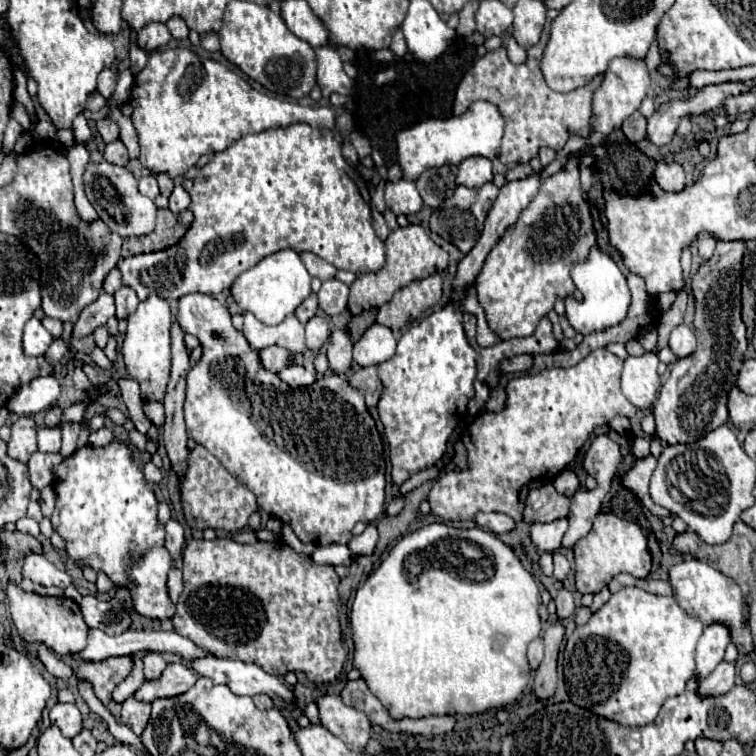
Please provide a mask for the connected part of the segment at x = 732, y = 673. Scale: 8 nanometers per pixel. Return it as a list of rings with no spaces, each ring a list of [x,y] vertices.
[[[722,661],[704,681],[700,681],[700,695],[722,695],[728,693],[734,687],[734,677],[736,677],[736,667],[734,663]]]

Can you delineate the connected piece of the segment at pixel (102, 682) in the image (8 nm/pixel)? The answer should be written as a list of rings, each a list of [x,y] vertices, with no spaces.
[[[108,657],[102,661],[90,661],[82,663],[78,669],[78,677],[88,679],[94,685],[96,697],[108,705],[112,701],[114,687],[126,679],[126,675],[132,671],[134,659],[132,657]]]

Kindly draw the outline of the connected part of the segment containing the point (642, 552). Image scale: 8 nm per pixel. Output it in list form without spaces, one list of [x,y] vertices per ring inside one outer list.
[[[616,513],[596,515],[592,531],[574,545],[574,555],[576,555],[576,589],[582,595],[598,593],[610,583],[614,575],[622,571],[642,579],[652,569],[652,555],[648,551],[648,543],[642,529],[632,521],[618,517]]]

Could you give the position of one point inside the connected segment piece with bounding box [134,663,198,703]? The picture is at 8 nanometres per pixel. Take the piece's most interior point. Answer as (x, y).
(178, 678)

